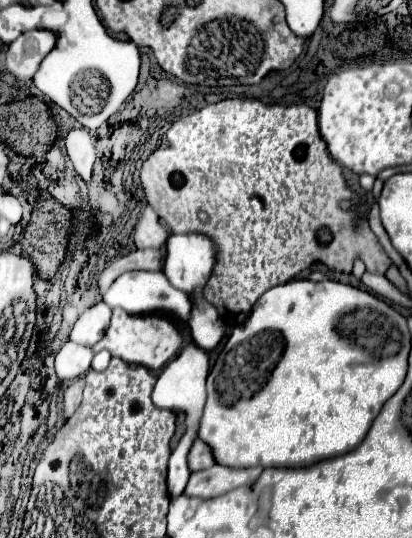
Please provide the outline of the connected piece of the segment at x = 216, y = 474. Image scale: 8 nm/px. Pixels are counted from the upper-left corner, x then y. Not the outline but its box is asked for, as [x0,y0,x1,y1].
[185,465,263,499]

